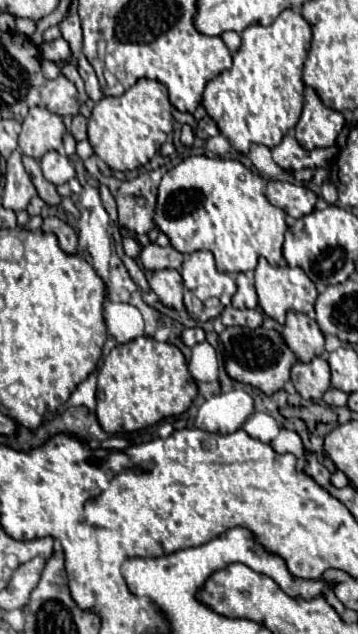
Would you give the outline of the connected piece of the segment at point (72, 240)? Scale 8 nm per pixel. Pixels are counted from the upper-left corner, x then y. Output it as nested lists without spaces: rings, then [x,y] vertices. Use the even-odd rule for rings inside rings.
[[[45,218],[41,230],[55,234],[63,252],[77,254],[77,232],[67,222],[63,222],[59,218]]]

